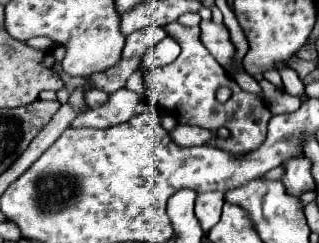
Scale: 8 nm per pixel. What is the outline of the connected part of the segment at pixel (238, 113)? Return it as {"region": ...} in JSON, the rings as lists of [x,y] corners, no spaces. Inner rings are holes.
{"region":[[[171,22],[165,24],[163,30],[167,32],[167,36],[179,42],[181,54],[175,62],[167,64],[157,78],[157,86],[159,86],[157,88],[159,92],[155,92],[157,106],[173,114],[177,118],[177,124],[193,124],[209,130],[213,138],[207,142],[207,146],[211,148],[225,150],[231,156],[243,156],[259,148],[267,138],[267,122],[273,116],[269,108],[257,96],[247,96],[247,92],[243,92],[235,84],[235,80],[227,76],[227,72],[219,66],[219,62],[209,56],[207,48],[203,48],[199,40],[199,26],[189,28],[179,22]],[[219,86],[229,86],[233,90],[231,98],[225,104],[219,104],[215,98]],[[223,126],[229,130],[229,138],[217,138],[217,130]]]}

